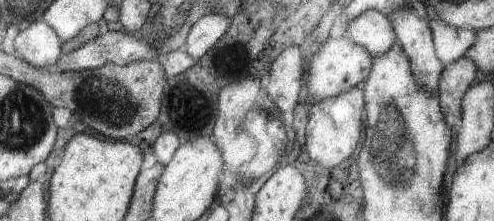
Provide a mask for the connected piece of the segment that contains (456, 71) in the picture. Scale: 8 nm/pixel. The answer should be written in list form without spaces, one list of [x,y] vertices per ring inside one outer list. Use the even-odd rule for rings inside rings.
[[[458,59],[442,71],[438,81],[438,93],[444,115],[460,115],[460,97],[464,97],[464,93],[476,85],[476,73],[478,67],[472,59]]]

